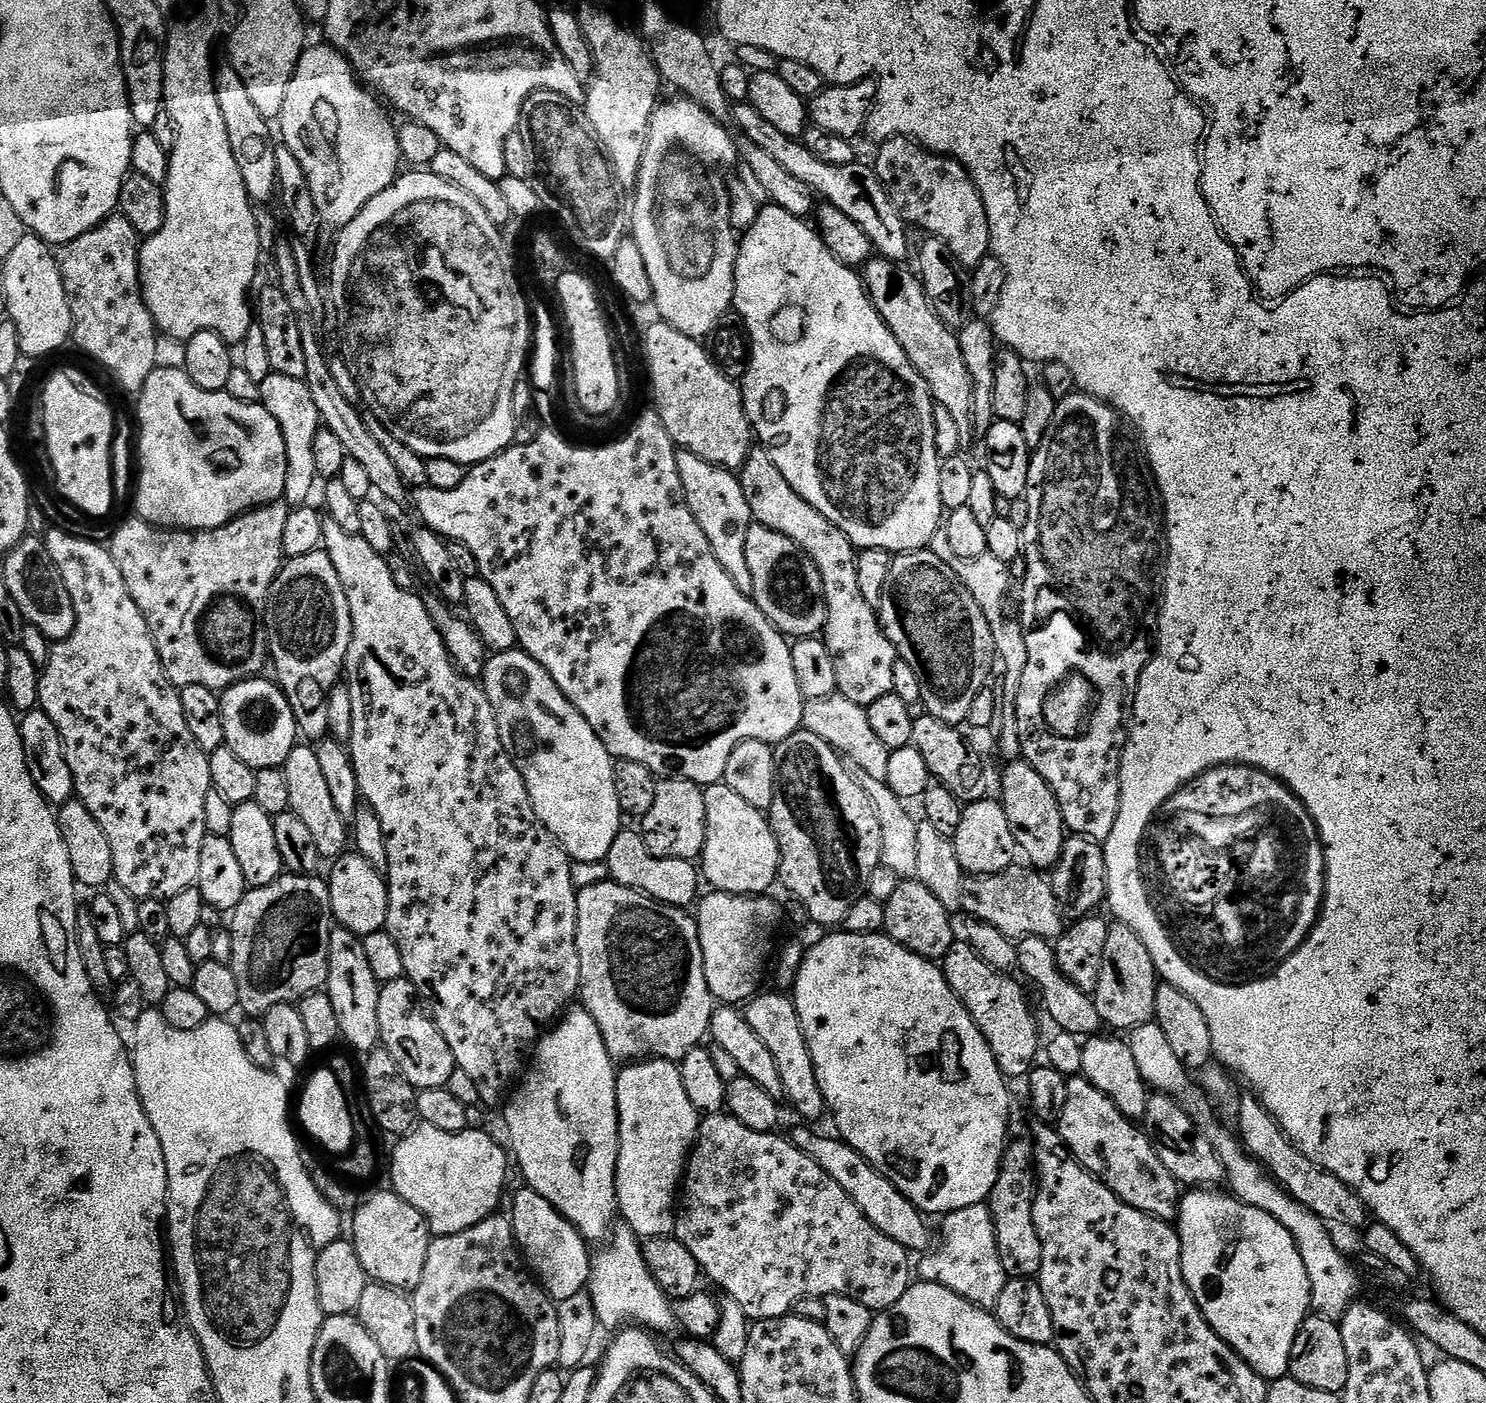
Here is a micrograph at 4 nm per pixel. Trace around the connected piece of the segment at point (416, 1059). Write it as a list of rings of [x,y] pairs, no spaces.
[[[407,978],[395,980],[383,985],[378,998],[378,1030],[380,1031],[379,1043],[398,1062],[402,1074],[415,1086],[421,1088],[443,1088],[450,1082],[450,1074],[456,1069],[456,1059],[446,1046],[446,1038],[436,1028],[435,1019],[428,1016],[422,1009],[416,1008],[418,993],[414,982]]]

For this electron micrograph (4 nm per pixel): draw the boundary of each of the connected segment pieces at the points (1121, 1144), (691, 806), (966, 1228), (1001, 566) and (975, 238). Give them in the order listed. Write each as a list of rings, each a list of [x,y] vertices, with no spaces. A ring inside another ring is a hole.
[[[1082,1074],[1069,1079],[1066,1106],[1058,1127],[1074,1159],[1101,1180],[1123,1204],[1134,1206],[1134,1210],[1142,1210],[1158,1220],[1175,1221],[1180,1211],[1180,1181],[1162,1166],[1162,1158],[1158,1158],[1147,1131],[1139,1123],[1128,1120],[1122,1110]]]
[[[664,778],[657,783],[654,806],[642,818],[644,844],[658,858],[699,861],[706,842],[706,798],[704,788],[692,780]]]
[[[987,1203],[966,1206],[962,1210],[947,1213],[942,1223],[944,1225],[940,1232],[938,1228],[938,1243],[919,1257],[919,1279],[926,1284],[946,1286],[946,1290],[954,1290],[954,1294],[980,1308],[995,1309],[998,1294],[1002,1294],[1010,1277],[998,1254],[996,1222],[992,1218],[992,1211]]]
[[[987,552],[978,558],[958,558],[952,556],[950,560],[954,574],[970,590],[974,602],[982,610],[986,622],[990,626],[990,634],[994,638],[996,655],[999,663],[1004,663],[1004,684],[1000,686],[998,700],[1002,704],[1003,726],[996,744],[1000,748],[1003,759],[1013,760],[1021,755],[1021,742],[1018,741],[1017,698],[1022,670],[1026,670],[1026,638],[1024,625],[1019,619],[1012,620],[1012,612],[1008,609],[1008,595],[1012,592],[1012,576],[1010,566],[994,558],[994,554]]]
[[[891,136],[877,148],[880,149],[877,150],[876,162],[874,161],[875,172],[888,191],[894,206],[909,225],[917,224],[928,231],[929,237],[946,242],[946,246],[954,250],[954,258],[963,268],[976,268],[978,262],[982,262],[982,258],[990,255],[992,239],[986,206],[975,182],[959,160],[927,151],[924,145],[909,140],[907,136]]]

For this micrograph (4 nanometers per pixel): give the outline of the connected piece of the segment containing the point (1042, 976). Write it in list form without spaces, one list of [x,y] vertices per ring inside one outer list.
[[[1021,936],[1016,940],[1016,949],[1018,950],[1016,968],[1024,971],[1025,981],[1033,980],[1036,983],[1049,1018],[1057,1024],[1055,1027],[1061,1032],[1068,1032],[1079,1038],[1097,1035],[1101,1031],[1102,1021],[1095,999],[1076,986],[1059,969],[1053,941],[1042,936]]]

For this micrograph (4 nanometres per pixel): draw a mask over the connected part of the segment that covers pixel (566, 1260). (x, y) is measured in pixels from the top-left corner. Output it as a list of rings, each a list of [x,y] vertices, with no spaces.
[[[527,1186],[521,1188],[521,1192],[512,1200],[510,1219],[523,1259],[530,1265],[531,1271],[553,1301],[559,1302],[585,1291],[592,1269],[589,1245],[580,1231],[553,1204],[546,1202],[542,1194]]]

